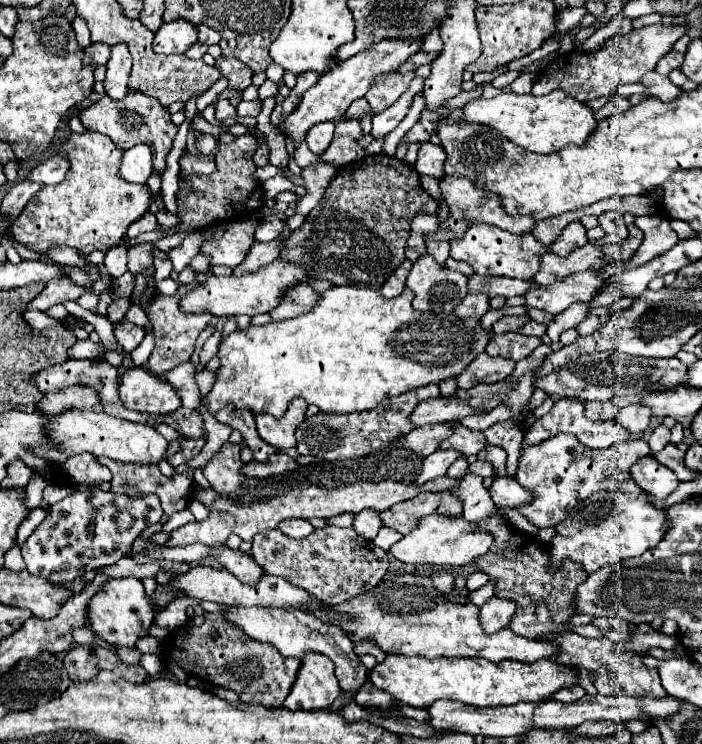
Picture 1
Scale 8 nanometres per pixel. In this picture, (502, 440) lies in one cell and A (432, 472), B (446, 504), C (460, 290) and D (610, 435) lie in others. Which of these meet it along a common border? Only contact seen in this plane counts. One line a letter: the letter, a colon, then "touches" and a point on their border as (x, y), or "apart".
A: apart
B: apart
C: apart
D: touches (522, 437)

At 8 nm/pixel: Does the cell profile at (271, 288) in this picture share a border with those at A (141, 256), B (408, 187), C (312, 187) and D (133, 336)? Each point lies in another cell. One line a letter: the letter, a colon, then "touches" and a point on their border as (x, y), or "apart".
A: apart
B: touches (296, 264)
C: apart
D: apart

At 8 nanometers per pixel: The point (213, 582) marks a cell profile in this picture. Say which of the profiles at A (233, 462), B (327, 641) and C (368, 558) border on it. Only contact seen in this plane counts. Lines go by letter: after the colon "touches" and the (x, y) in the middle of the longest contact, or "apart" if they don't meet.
A: apart
B: touches (270, 607)
C: touches (294, 584)

